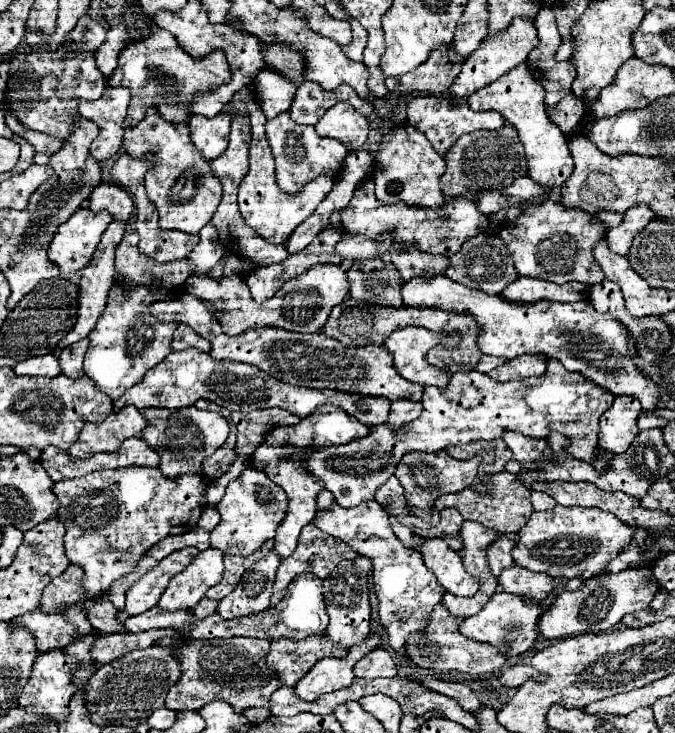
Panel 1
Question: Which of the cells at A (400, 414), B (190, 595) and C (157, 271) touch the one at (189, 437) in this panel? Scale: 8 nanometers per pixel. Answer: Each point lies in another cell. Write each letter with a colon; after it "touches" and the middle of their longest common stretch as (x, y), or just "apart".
A: apart
B: apart
C: apart

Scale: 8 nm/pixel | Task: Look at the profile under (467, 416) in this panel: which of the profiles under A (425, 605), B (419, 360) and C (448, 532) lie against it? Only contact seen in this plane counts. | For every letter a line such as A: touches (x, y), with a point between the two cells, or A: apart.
A: touches (352, 506)
B: touches (440, 386)
C: apart

